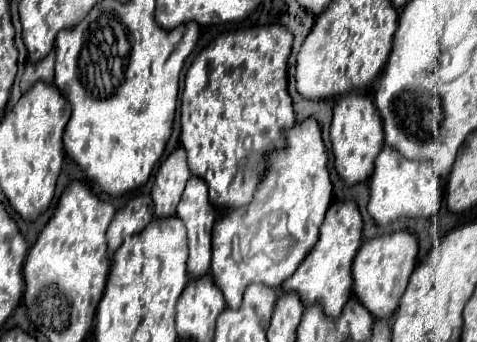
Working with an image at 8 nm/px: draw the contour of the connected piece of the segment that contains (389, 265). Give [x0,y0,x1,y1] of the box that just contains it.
[353,231,417,319]

